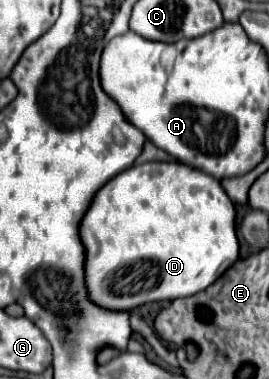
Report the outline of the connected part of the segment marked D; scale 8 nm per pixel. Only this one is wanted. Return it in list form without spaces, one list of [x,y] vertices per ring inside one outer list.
[[[146,162],[116,174],[94,194],[88,212],[80,220],[80,238],[86,254],[84,282],[88,282],[92,302],[106,310],[134,310],[146,302],[176,300],[204,290],[238,258],[240,244],[234,218],[234,204],[220,182],[188,164]]]

